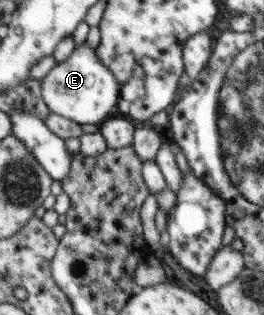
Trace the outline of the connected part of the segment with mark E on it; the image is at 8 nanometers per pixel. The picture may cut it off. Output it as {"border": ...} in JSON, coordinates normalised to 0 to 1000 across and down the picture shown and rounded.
{"border":[[[333,137],[303,140],[269,178],[212,200],[174,248],[155,254],[155,298],[193,359],[223,362],[299,397],[383,400],[424,365],[443,362],[455,270],[432,232],[386,203],[371,171]]]}

